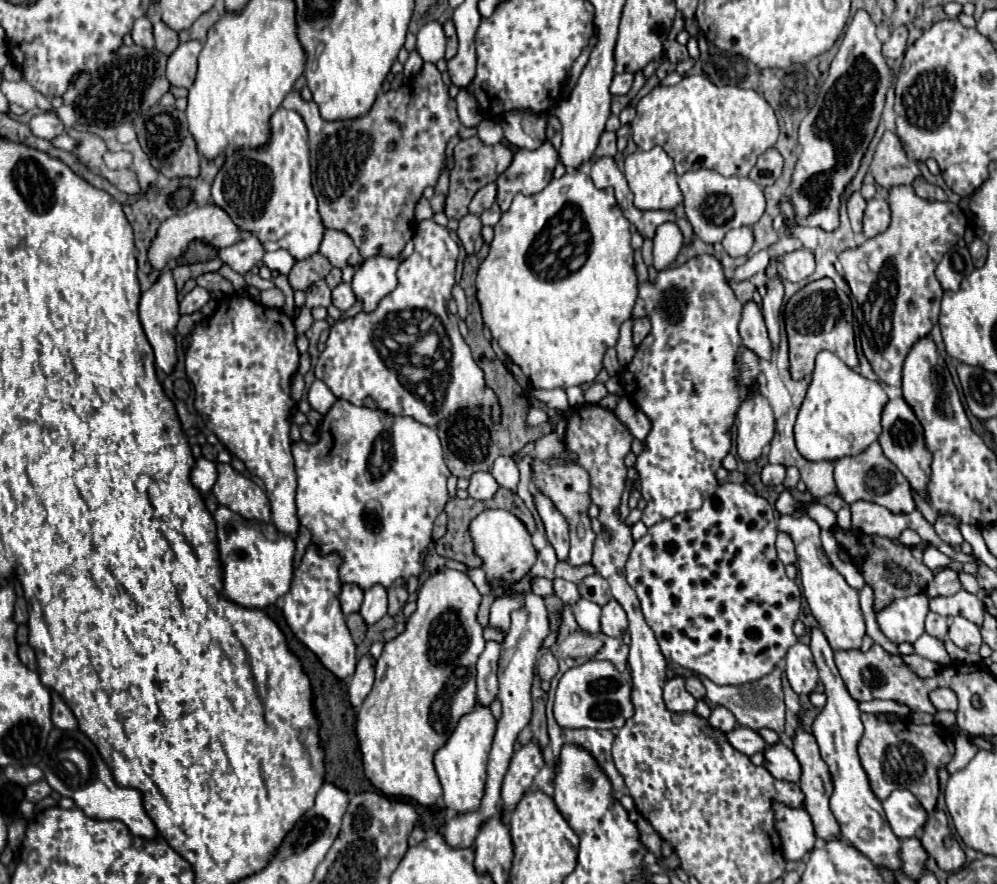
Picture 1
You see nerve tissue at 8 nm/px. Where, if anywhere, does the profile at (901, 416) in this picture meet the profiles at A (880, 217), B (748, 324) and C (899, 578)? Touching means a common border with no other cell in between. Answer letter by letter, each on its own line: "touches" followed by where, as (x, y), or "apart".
A: apart
B: apart
C: apart

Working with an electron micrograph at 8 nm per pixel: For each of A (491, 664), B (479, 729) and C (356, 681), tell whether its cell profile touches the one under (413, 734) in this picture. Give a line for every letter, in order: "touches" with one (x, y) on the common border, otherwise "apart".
A: touches (476, 672)
B: touches (442, 745)
C: touches (372, 685)

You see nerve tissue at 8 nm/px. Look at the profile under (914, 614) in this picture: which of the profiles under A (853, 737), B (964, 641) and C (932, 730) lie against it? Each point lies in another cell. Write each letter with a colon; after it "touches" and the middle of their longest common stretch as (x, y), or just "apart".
A: apart
B: apart
C: apart

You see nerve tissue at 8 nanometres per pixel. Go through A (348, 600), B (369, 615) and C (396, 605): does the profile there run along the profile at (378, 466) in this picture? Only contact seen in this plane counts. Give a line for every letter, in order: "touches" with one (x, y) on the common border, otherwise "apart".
A: touches (355, 583)
B: touches (374, 585)
C: touches (395, 580)

